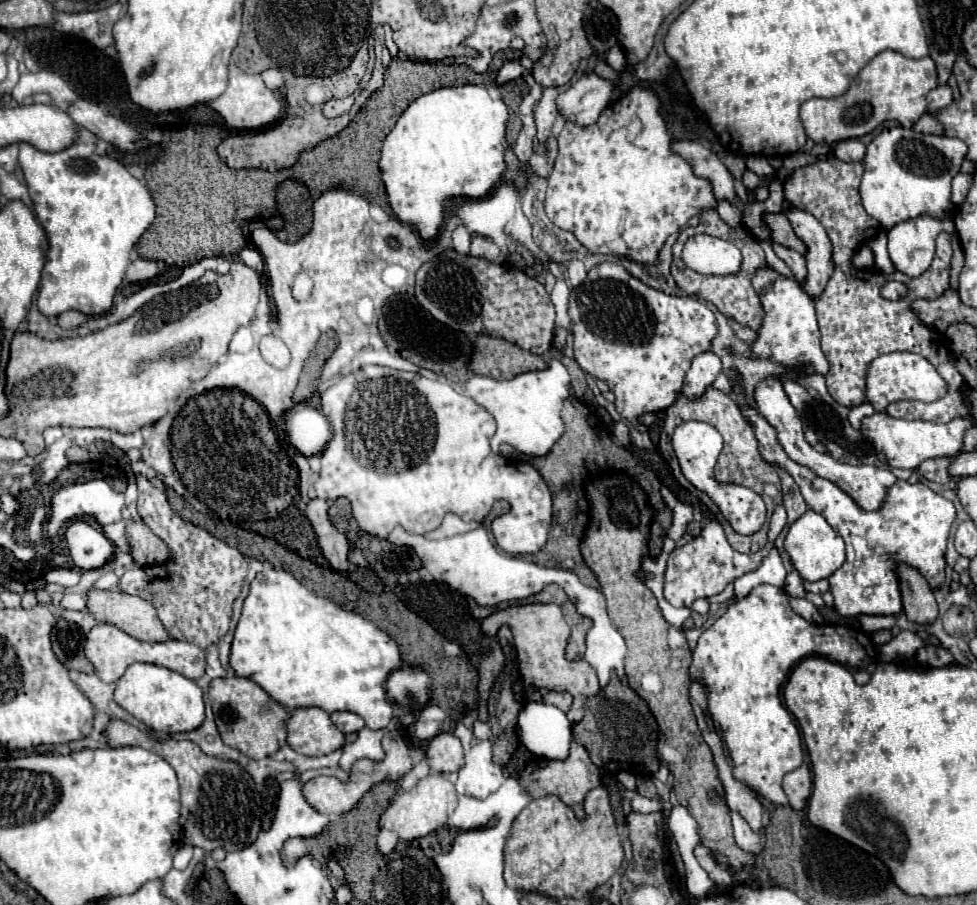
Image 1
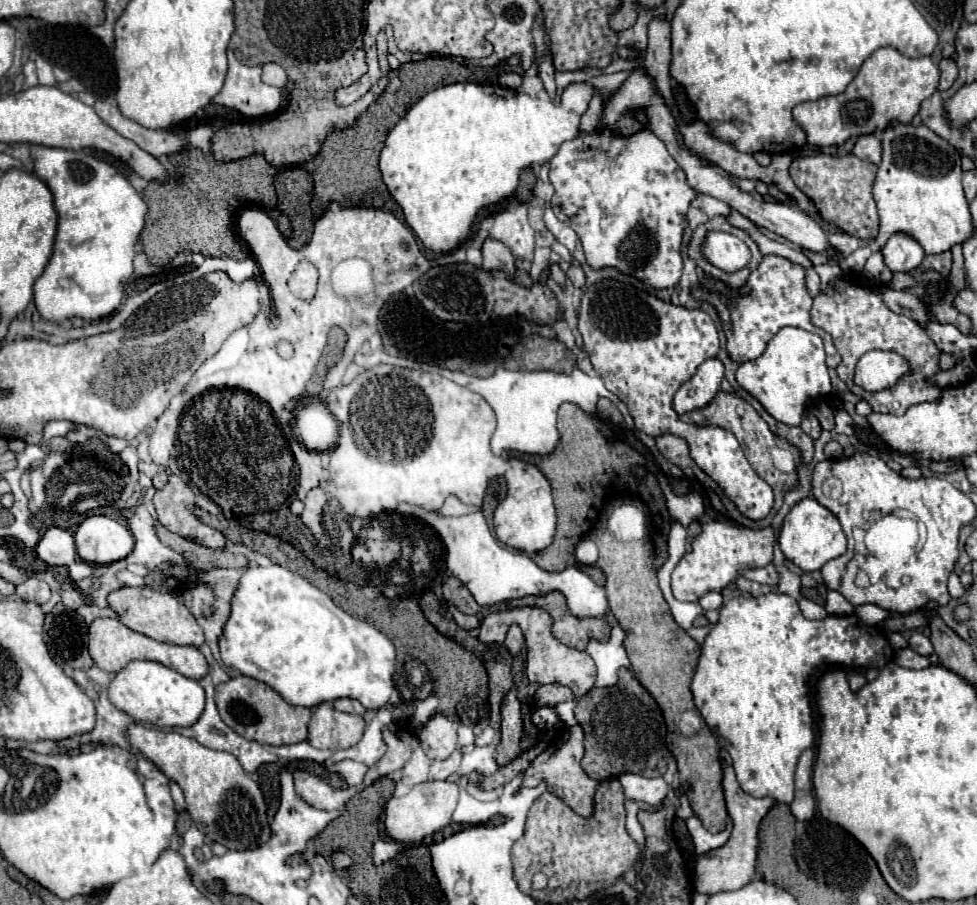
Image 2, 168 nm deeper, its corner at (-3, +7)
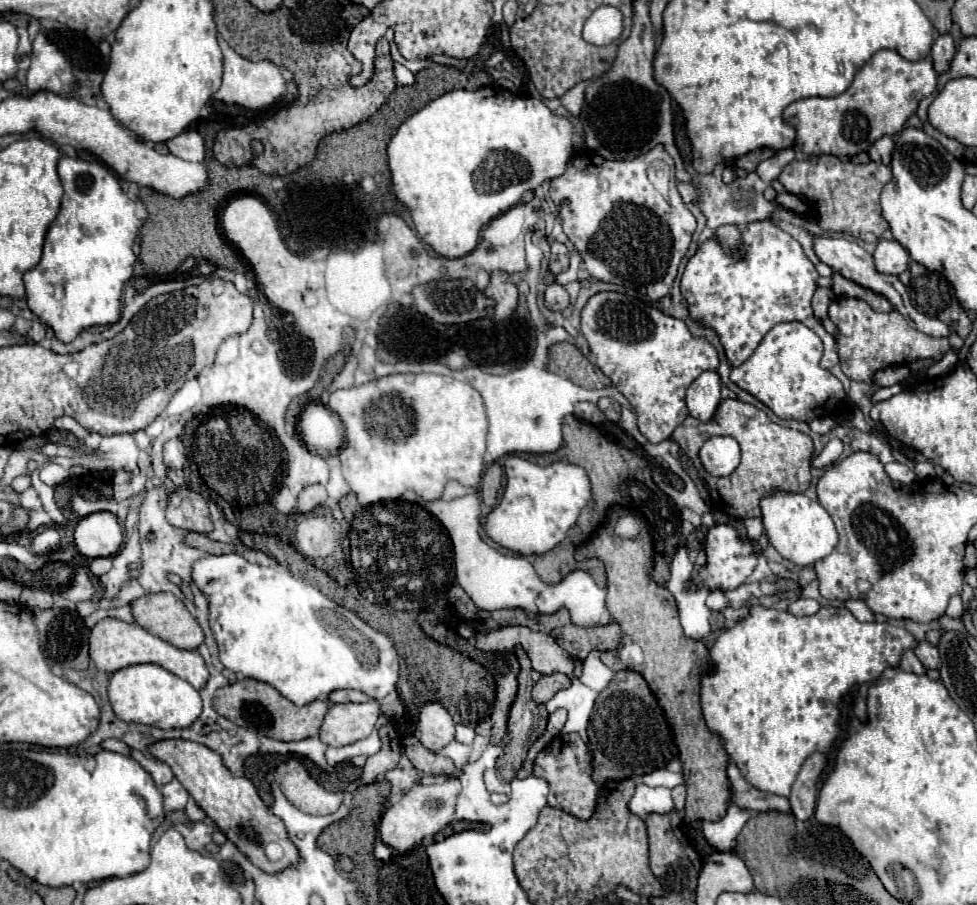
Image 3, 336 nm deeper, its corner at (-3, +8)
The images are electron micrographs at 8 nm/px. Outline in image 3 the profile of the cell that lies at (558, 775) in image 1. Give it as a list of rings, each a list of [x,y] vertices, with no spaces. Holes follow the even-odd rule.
[[[579,734],[557,736],[553,740],[553,746],[549,746],[549,750],[543,750],[537,754],[533,776],[549,782],[549,806],[561,808],[563,812],[579,820],[589,820],[593,816],[599,786],[591,778],[591,772],[593,772],[591,762],[593,762],[593,756],[585,746],[585,742],[579,738]]]

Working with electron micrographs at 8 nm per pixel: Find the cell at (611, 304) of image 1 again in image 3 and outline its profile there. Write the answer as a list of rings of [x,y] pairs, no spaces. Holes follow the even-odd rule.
[[[599,292],[589,298],[589,302],[581,312],[581,332],[591,346],[595,366],[603,374],[607,374],[613,386],[631,402],[639,418],[641,434],[653,444],[667,440],[667,436],[687,418],[685,390],[691,386],[691,382],[701,372],[717,370],[719,366],[715,348],[703,338],[693,338],[685,322],[677,318],[669,318],[657,308],[643,304],[639,300],[631,300],[619,292]]]

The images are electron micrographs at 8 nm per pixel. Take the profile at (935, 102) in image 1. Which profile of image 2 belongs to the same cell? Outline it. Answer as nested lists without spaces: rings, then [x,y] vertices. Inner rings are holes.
[[[941,59],[939,63],[939,69],[941,69],[941,77],[939,77],[939,91],[947,91],[953,81],[957,79],[957,65],[953,59]]]

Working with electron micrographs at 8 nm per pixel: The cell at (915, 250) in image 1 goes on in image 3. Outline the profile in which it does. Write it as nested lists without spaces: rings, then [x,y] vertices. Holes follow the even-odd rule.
[[[881,240],[873,252],[873,262],[881,274],[899,276],[909,266],[909,252],[897,240]]]

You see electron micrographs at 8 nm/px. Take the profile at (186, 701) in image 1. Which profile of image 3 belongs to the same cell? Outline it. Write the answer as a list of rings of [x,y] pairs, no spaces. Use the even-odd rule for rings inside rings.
[[[137,664],[117,670],[109,678],[107,686],[109,704],[117,718],[125,722],[137,722],[157,728],[187,728],[201,714],[201,696],[199,692],[179,676],[167,672],[157,664]]]

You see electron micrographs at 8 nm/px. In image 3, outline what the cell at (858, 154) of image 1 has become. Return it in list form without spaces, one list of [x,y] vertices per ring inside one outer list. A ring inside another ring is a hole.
[[[883,136],[881,140],[877,140],[871,148],[869,148],[869,158],[873,162],[883,162],[889,164],[891,162],[891,154],[895,148],[895,140],[891,136]]]

